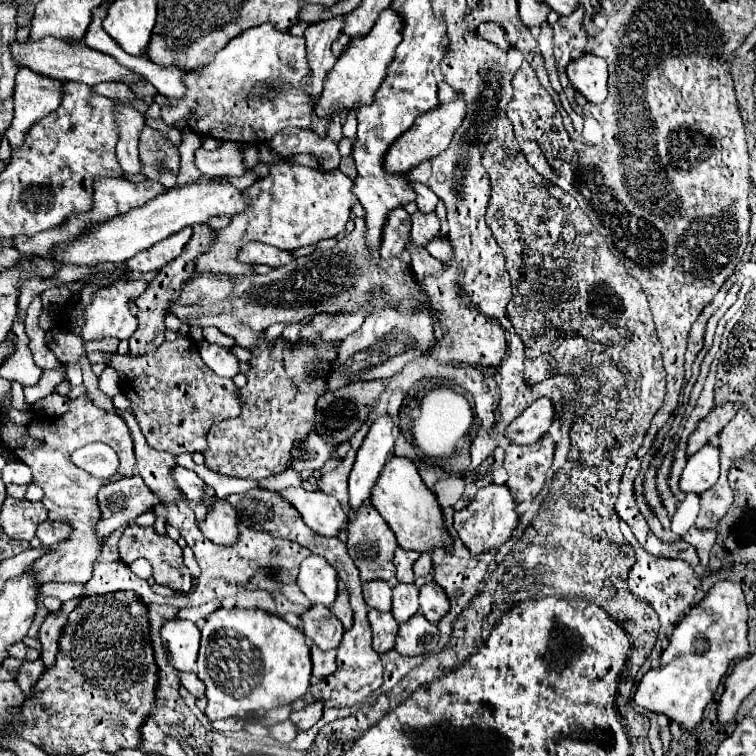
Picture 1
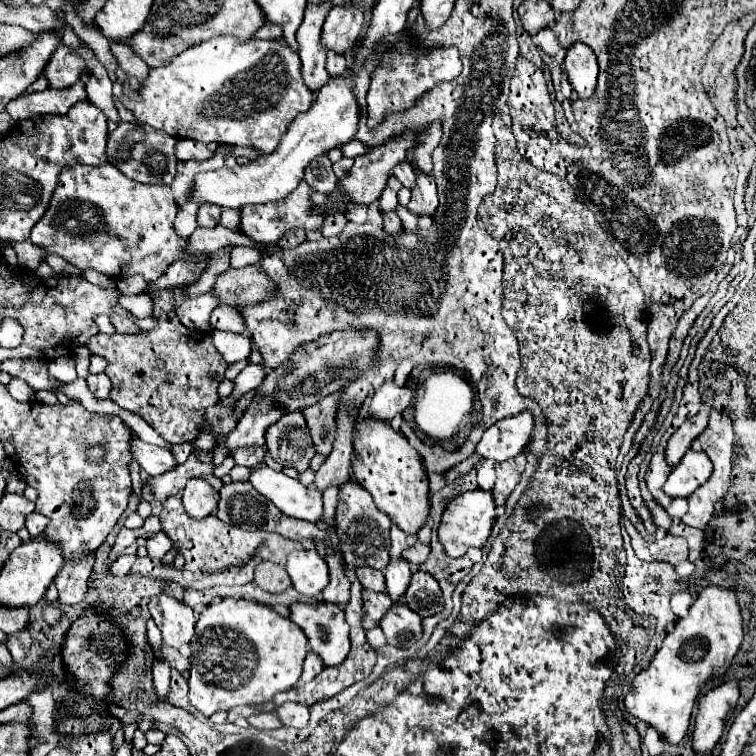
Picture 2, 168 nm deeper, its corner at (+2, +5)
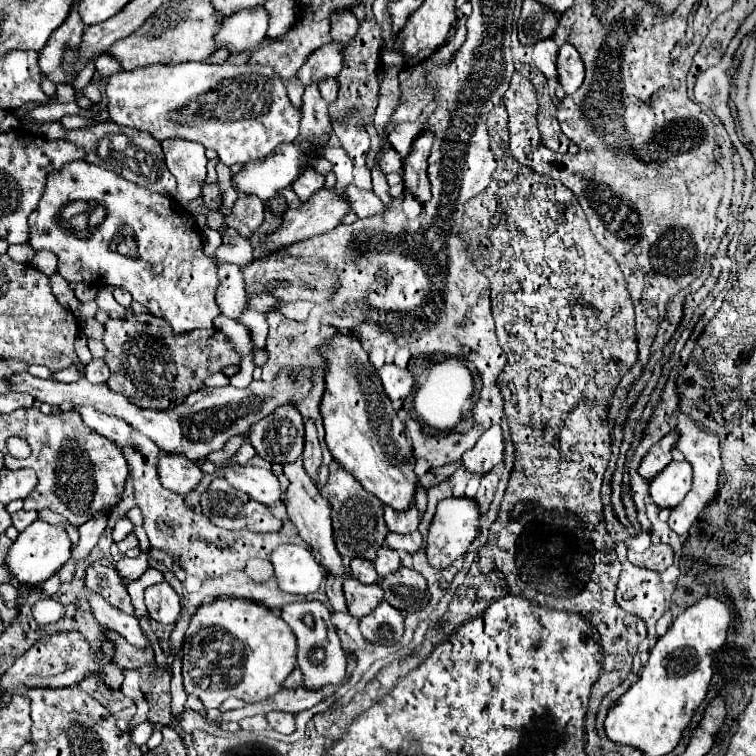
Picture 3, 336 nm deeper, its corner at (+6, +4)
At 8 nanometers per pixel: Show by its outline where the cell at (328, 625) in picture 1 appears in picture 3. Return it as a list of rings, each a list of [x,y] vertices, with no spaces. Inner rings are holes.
[[[295,602],[281,608],[281,618],[289,624],[297,638],[297,668],[303,672],[303,690],[321,690],[341,684],[347,676],[347,656],[339,644],[331,614],[321,602]]]

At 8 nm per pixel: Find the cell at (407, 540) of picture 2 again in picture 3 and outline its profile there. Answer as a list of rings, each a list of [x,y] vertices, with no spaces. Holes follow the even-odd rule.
[[[415,504],[403,512],[395,512],[393,508],[385,506],[385,522],[391,532],[401,532],[401,534],[413,532],[419,526],[419,510]]]

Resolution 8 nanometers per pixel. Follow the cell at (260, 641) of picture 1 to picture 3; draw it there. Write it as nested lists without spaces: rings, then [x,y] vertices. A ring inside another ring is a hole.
[[[219,598],[213,604],[203,604],[197,608],[189,622],[183,642],[183,678],[185,692],[195,694],[205,708],[219,708],[229,696],[241,698],[243,702],[257,702],[273,692],[281,690],[281,680],[289,676],[295,668],[297,644],[291,628],[275,616],[267,606],[259,606],[251,600],[241,598]]]

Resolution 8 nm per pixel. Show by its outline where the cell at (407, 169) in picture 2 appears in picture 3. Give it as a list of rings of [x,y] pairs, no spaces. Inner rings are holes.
[[[385,148],[379,156],[379,166],[381,170],[387,174],[387,172],[401,172],[401,154],[393,148]]]

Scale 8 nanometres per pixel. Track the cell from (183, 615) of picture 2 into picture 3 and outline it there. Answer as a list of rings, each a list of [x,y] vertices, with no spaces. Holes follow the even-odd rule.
[[[159,582],[145,588],[145,606],[149,616],[161,624],[175,624],[181,612],[181,598],[169,582]]]

